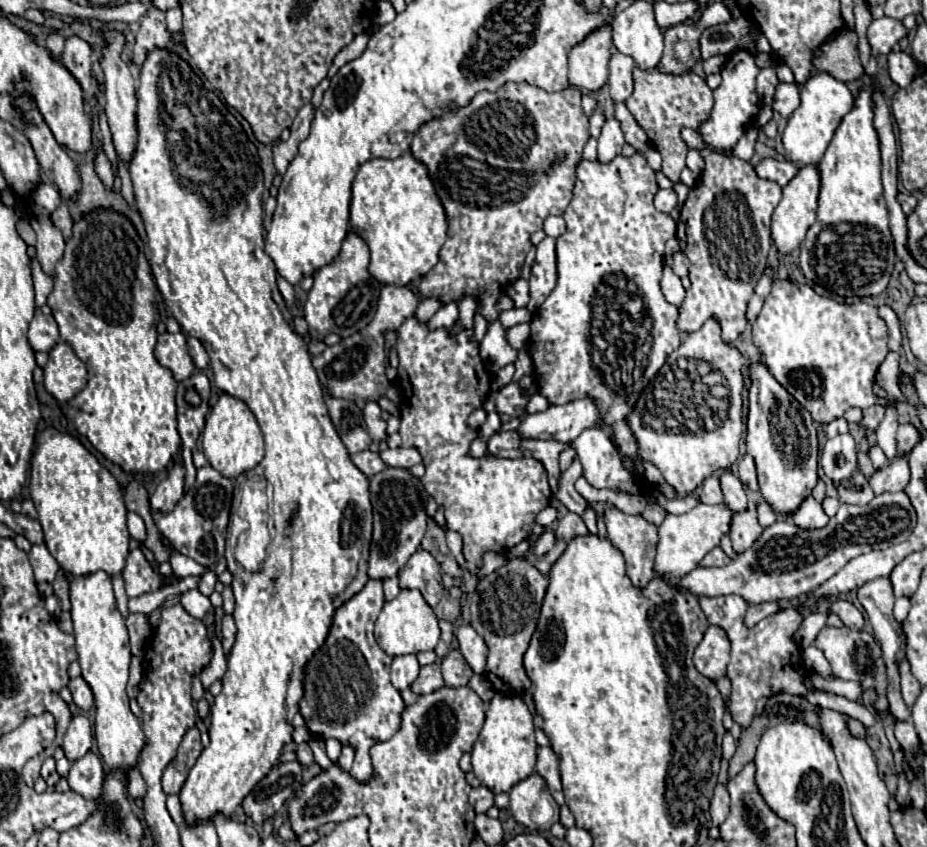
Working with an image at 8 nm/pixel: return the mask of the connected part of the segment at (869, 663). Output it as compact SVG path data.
M824 626L816 640L814 646L820 648L826 656L826 660L832 666L834 676L844 678L844 680L858 680L862 682L864 688L874 686L878 690L878 700L876 706L888 710L888 700L886 700L886 666L882 662L882 654L880 654L880 646L876 644L874 636L870 636L868 632L860 630L860 632L852 632L850 628L842 626L842 628L834 628L834 626Z

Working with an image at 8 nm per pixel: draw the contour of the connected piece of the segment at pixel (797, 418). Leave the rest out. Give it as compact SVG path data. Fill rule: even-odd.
M754 364L750 386L750 412L746 448L756 462L760 492L772 510L790 516L812 494L818 482L818 438L816 426L802 406L778 384L764 364Z

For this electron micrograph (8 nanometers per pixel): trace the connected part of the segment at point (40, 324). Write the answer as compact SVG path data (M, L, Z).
M36 312L34 320L30 322L28 330L28 342L34 352L50 352L60 340L58 324L54 316L44 316L42 312Z

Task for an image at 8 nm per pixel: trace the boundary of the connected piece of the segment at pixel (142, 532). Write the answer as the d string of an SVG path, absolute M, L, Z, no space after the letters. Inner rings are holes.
M128 512L128 532L130 532L132 540L138 540L138 542L146 540L146 526L144 526L142 518L134 512Z

